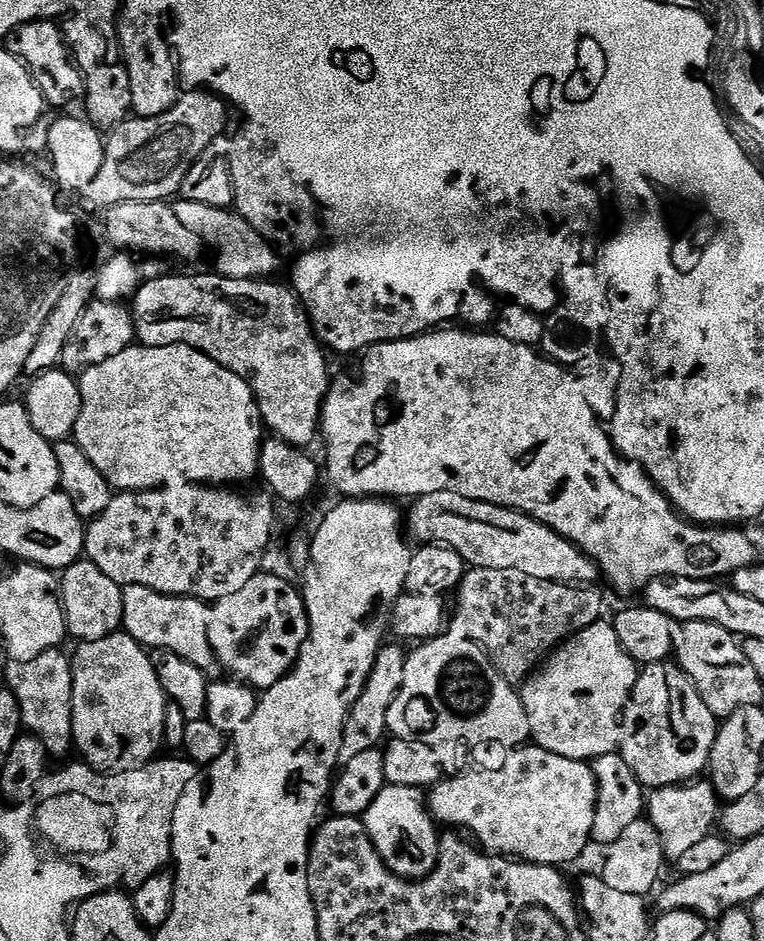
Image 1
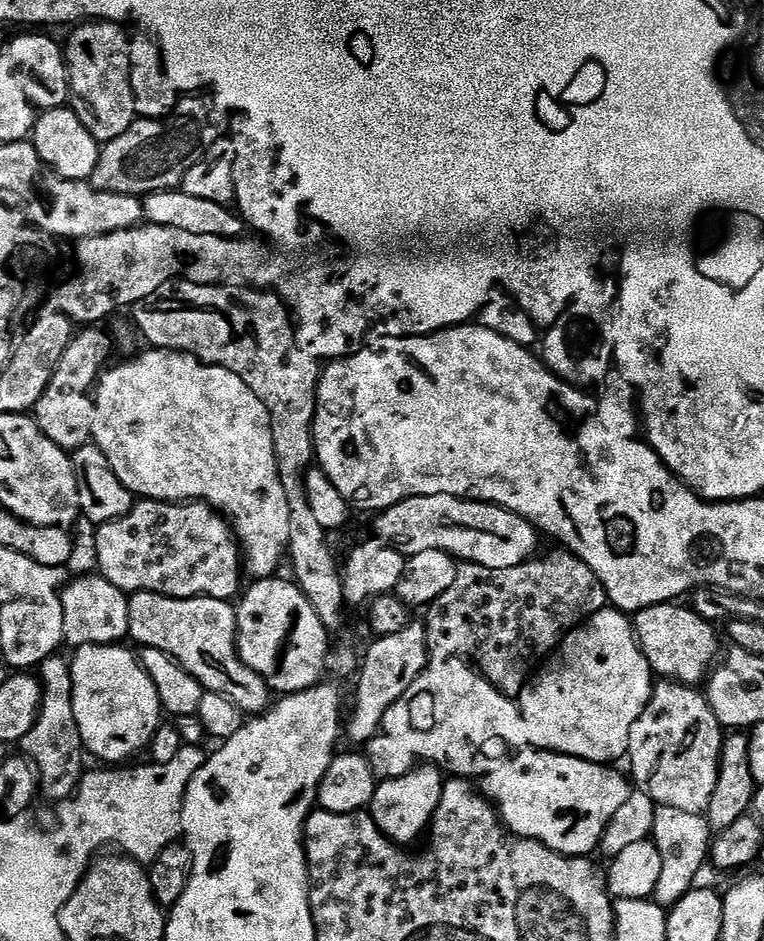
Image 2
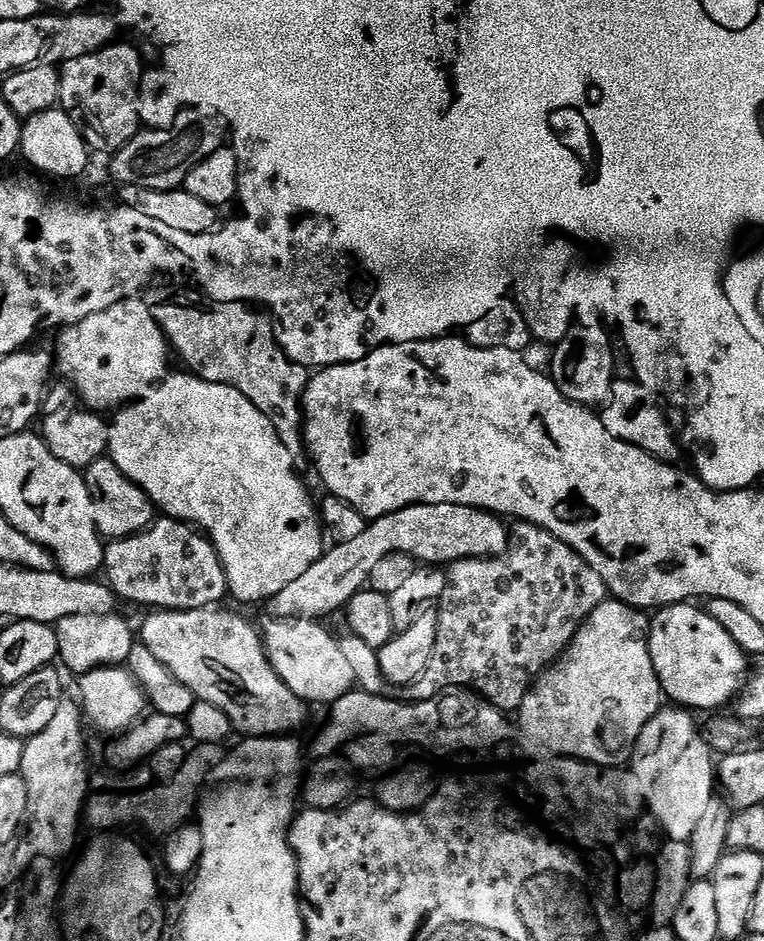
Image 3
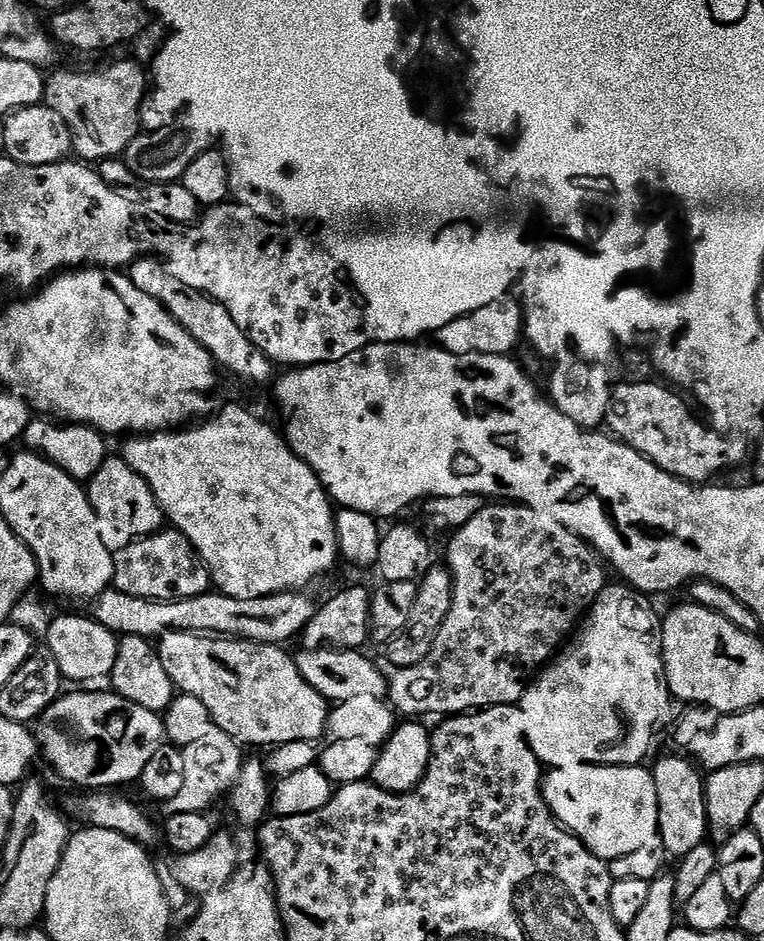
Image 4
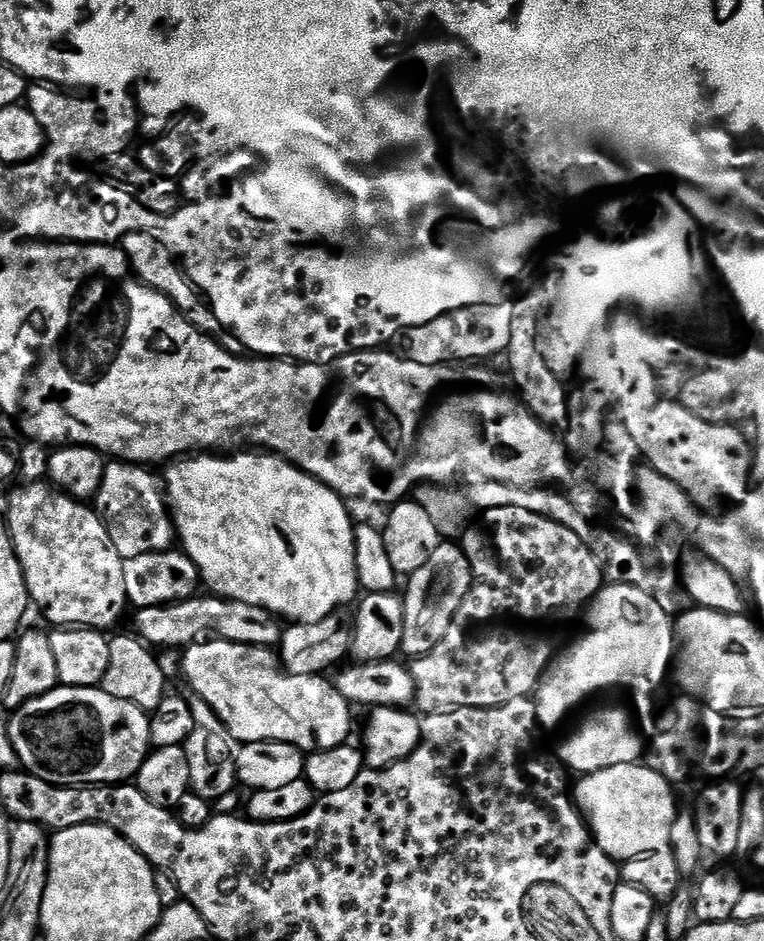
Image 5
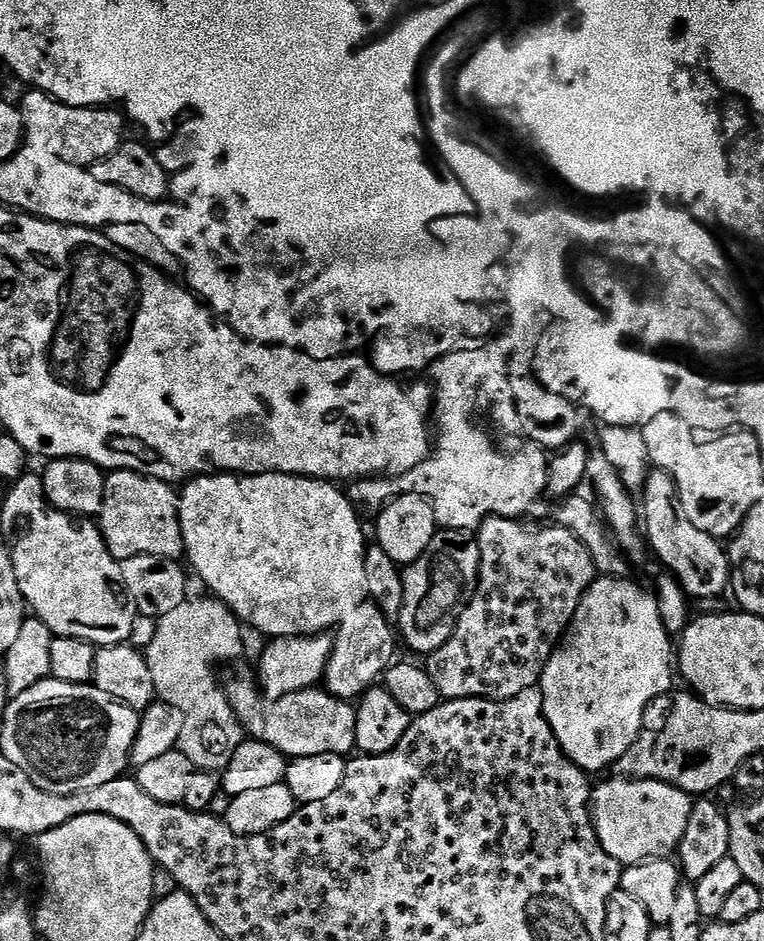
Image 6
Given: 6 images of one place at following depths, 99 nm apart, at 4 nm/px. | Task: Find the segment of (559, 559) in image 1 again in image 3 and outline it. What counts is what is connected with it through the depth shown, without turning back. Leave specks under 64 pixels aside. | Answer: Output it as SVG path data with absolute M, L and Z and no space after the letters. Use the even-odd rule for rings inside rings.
M408 504L365 523L357 537L341 539L327 549L294 582L268 597L266 607L281 619L324 618L327 612L347 605L354 593L365 587L376 563L391 552L402 552L413 561L444 566L467 556L497 556L508 548L510 532L499 515L461 504Z

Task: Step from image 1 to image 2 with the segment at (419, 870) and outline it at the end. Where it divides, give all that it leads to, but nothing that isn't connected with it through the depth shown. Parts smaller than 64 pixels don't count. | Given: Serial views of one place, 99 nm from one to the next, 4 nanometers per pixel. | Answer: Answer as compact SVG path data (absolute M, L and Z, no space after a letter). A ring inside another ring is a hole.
M429 762L421 763L410 770L402 778L393 780L381 780L374 790L374 798L370 805L370 815L395 844L401 846L412 846L416 839L423 837L429 831L434 814L438 810L438 802L442 798L444 789L445 773L439 767Z

